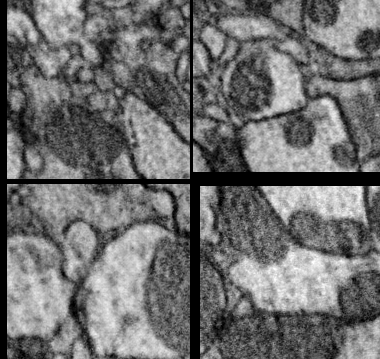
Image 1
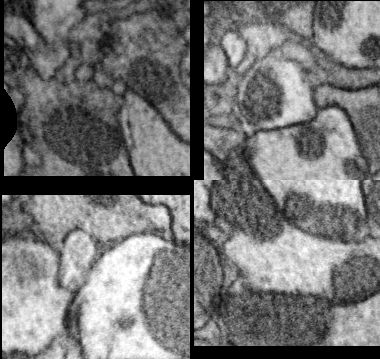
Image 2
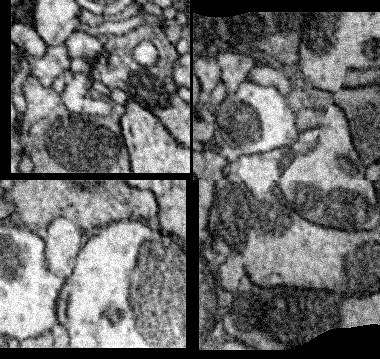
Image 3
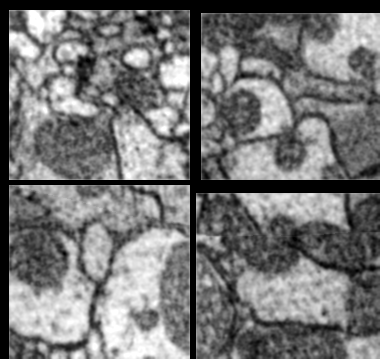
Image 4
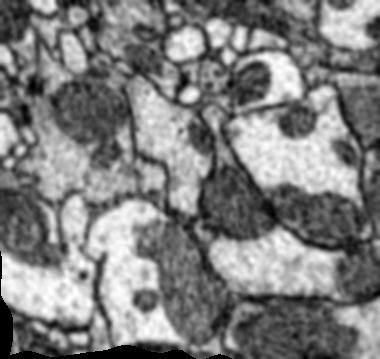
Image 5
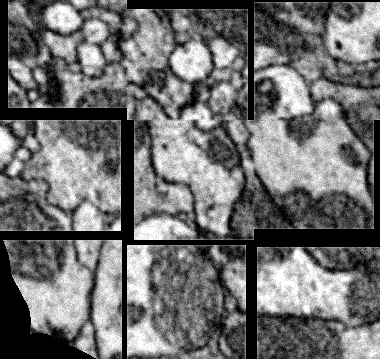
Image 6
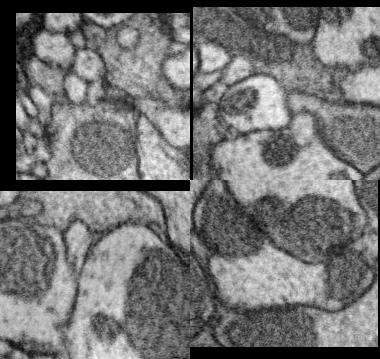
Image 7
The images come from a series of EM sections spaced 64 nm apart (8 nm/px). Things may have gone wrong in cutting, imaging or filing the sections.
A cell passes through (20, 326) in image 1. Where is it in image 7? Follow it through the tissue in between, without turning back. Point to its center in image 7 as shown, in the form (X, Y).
(14, 282)

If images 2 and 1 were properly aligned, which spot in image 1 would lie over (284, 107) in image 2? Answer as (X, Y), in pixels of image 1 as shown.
(272, 98)

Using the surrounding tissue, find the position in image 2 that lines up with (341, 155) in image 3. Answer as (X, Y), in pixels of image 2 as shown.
(348, 161)

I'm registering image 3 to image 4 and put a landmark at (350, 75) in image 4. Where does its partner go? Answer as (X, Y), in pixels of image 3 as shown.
(363, 62)

